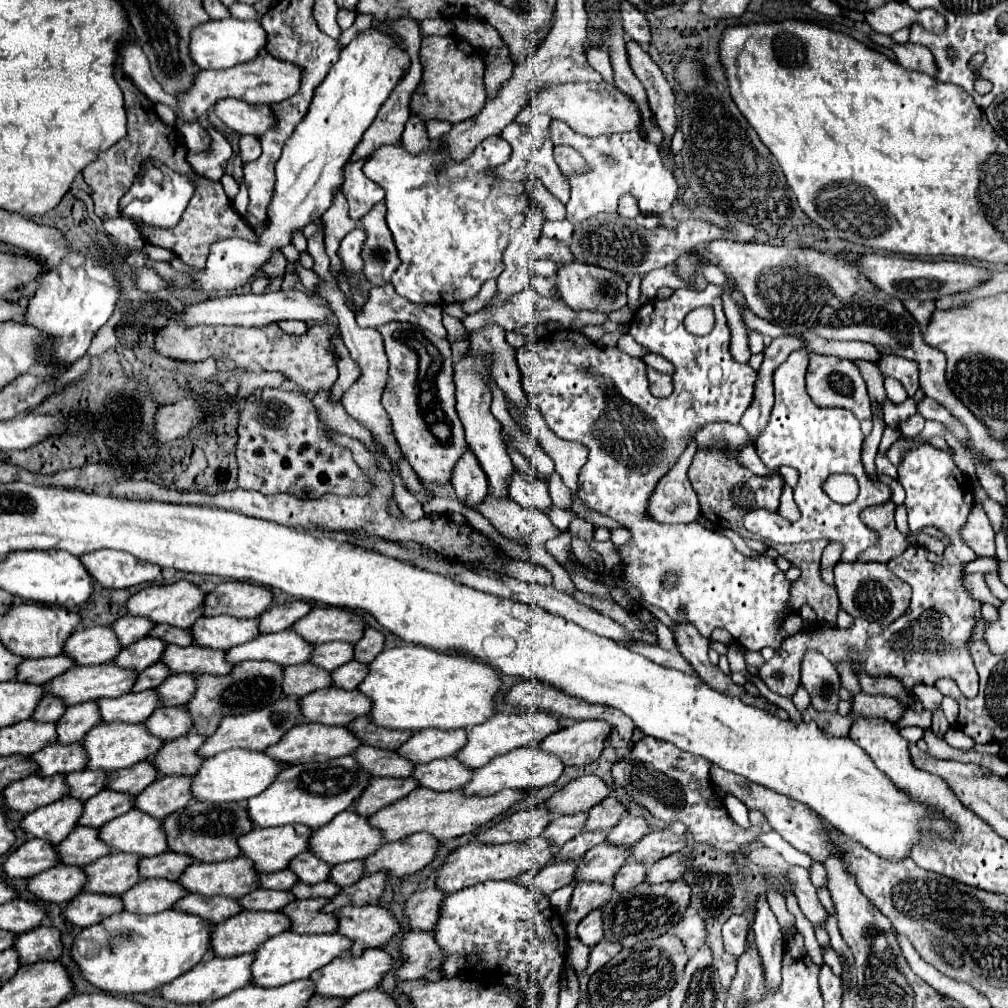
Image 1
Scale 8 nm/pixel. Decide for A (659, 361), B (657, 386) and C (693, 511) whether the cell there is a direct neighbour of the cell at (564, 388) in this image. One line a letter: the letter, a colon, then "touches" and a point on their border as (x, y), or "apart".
A: touches (664, 357)
B: touches (648, 383)
C: touches (656, 487)

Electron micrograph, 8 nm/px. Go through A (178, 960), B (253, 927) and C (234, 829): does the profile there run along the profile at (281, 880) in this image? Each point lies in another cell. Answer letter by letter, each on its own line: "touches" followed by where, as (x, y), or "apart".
A: apart
B: apart
C: apart

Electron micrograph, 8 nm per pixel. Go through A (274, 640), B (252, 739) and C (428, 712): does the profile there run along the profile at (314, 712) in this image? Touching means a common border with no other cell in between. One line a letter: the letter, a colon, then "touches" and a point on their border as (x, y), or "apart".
A: apart
B: touches (300, 711)
C: touches (366, 698)

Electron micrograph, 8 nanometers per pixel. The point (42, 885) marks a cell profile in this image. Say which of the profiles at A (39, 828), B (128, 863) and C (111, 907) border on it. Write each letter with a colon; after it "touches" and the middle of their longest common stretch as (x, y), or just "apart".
A: apart
B: touches (84, 879)
C: touches (71, 898)

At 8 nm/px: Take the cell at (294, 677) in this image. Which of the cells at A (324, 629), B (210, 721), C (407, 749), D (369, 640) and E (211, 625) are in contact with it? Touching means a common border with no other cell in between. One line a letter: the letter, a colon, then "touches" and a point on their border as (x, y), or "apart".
A: apart
B: touches (281, 680)
C: apart
D: apart
E: apart

